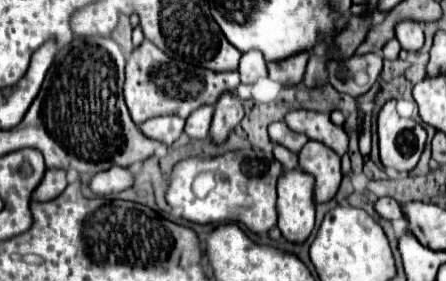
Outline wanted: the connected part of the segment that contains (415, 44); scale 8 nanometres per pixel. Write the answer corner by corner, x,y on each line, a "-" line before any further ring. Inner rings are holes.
404,20
396,26
396,40
406,52
418,52
424,46
422,24
414,24
412,20

